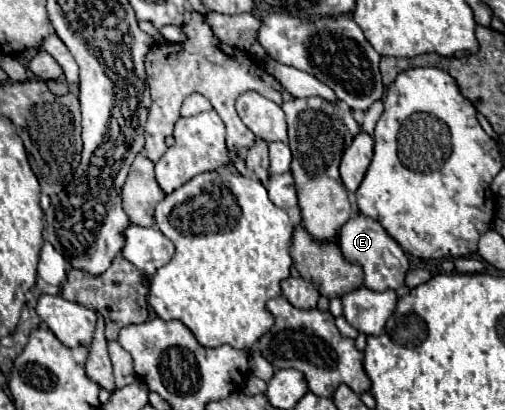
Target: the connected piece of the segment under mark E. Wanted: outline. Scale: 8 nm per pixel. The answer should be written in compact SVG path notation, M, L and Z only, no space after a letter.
M361 213L351 217L343 225L343 229L339 233L339 249L341 249L343 257L345 257L345 261L355 263L355 265L359 265L363 269L363 273L365 273L365 287L367 289L373 289L373 291L381 293L381 291L387 291L387 289L397 291L397 289L401 289L405 285L405 273L409 269L407 255L397 245L397 241L393 241L385 233L385 229L377 221L365 217Z

